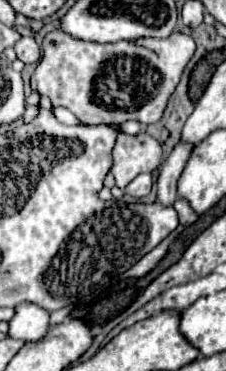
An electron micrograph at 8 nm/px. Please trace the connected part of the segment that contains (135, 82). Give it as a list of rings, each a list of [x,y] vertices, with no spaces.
[[[53,30],[53,32],[49,32],[49,34],[45,36],[41,48],[43,48],[43,58],[41,58],[39,66],[35,68],[35,72],[33,72],[33,76],[31,76],[31,88],[33,88],[35,92],[39,92],[41,96],[49,96],[53,108],[63,106],[63,108],[71,110],[71,112],[77,116],[77,120],[79,120],[81,124],[85,124],[85,126],[97,126],[97,124],[121,126],[121,124],[127,122],[127,120],[137,120],[137,122],[141,122],[141,124],[153,124],[153,122],[157,122],[157,120],[161,120],[161,116],[163,116],[163,112],[165,112],[165,106],[167,106],[167,100],[169,100],[169,96],[173,94],[173,88],[177,88],[177,84],[179,84],[179,80],[181,80],[181,74],[183,74],[187,62],[191,60],[191,56],[193,56],[193,52],[195,52],[195,40],[193,40],[191,36],[187,36],[187,34],[175,32],[175,34],[171,34],[169,38],[163,38],[163,40],[159,40],[159,38],[139,38],[139,40],[121,40],[121,42],[111,42],[111,44],[97,44],[97,42],[77,40],[77,38],[73,38],[73,36],[69,36],[67,32],[61,32],[61,30]]]

